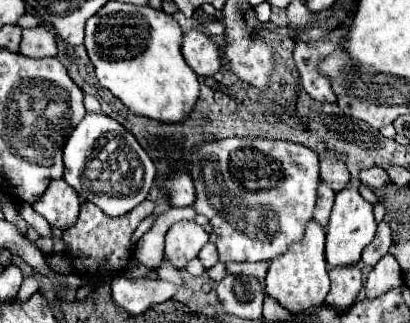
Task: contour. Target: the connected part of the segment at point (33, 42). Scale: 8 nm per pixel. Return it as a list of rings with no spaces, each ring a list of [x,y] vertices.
[[[36,27],[22,31],[20,53],[28,57],[56,57],[56,33],[52,27]]]

